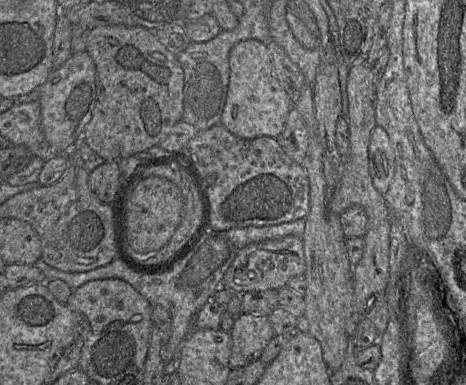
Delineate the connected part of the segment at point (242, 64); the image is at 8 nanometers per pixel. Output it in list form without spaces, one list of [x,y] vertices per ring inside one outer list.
[[[255,39],[237,43],[229,53],[230,78],[220,124],[241,139],[276,138],[294,106],[276,78],[266,44]]]

